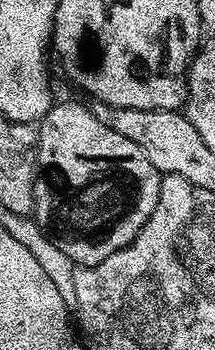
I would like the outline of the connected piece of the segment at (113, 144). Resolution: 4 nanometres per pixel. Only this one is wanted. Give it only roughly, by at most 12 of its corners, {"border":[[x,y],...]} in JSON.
{"border":[[90,106],[38,120],[33,218],[72,263],[130,245],[161,172]]}

